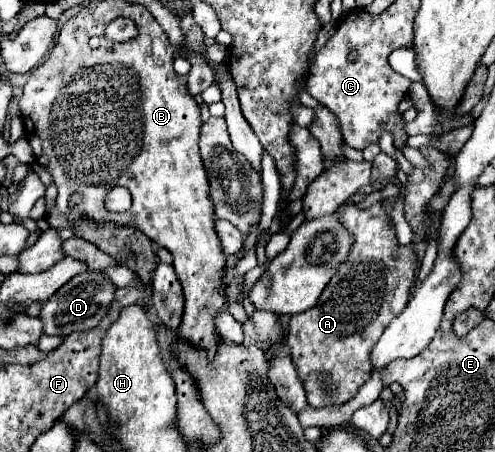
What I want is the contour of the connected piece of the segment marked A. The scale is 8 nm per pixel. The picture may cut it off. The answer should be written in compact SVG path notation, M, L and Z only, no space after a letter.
M347 203L339 209L339 221L355 237L349 255L339 265L339 271L331 277L327 287L323 289L317 305L291 317L289 335L285 337L285 345L289 347L291 359L307 389L307 401L315 409L347 403L351 397L355 397L359 387L369 379L373 371L371 349L381 337L391 317L397 315L407 305L411 285L415 281L415 271L419 267L415 245L413 243L401 245L397 241L393 221L381 203L373 203L369 209L359 209L355 203Z

